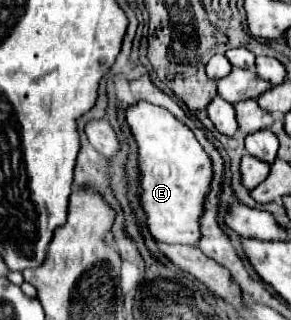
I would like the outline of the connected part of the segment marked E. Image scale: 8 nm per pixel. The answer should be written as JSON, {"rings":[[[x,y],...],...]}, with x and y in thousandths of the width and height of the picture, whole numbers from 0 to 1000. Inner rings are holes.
{"rings":[[[467,319],[433,338],[433,388],[474,450],[474,600],[467,619],[481,650],[502,669],[502,713],[509,725],[570,763],[674,763],[687,744],[687,669],[694,631],[715,600],[729,563],[729,506],[722,488],[694,469],[680,438],[667,431],[660,406],[605,375],[570,338],[550,338],[515,319]]]}

